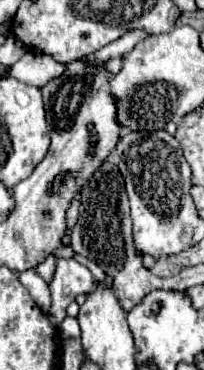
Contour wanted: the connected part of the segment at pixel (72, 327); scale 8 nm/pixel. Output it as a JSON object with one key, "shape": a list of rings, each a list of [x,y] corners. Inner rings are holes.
{"shape":[[[66,317],[60,325],[58,325],[58,333],[60,337],[64,339],[74,339],[74,337],[80,337],[80,326],[76,317]]]}

